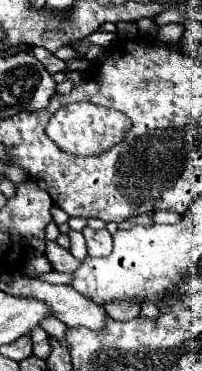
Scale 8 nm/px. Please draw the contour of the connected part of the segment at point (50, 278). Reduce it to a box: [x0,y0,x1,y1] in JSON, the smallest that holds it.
[40,270,72,285]

